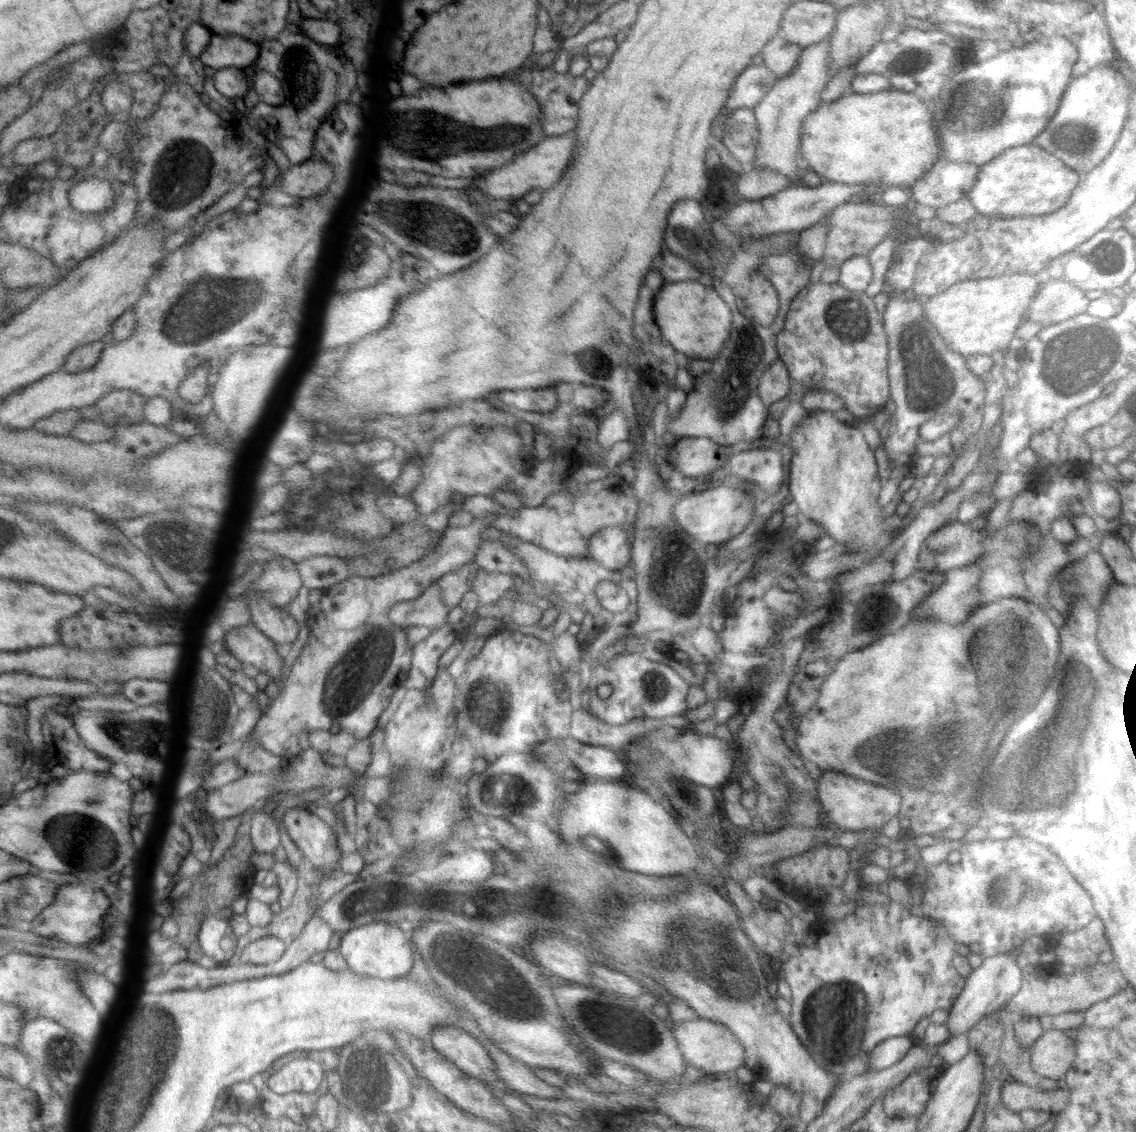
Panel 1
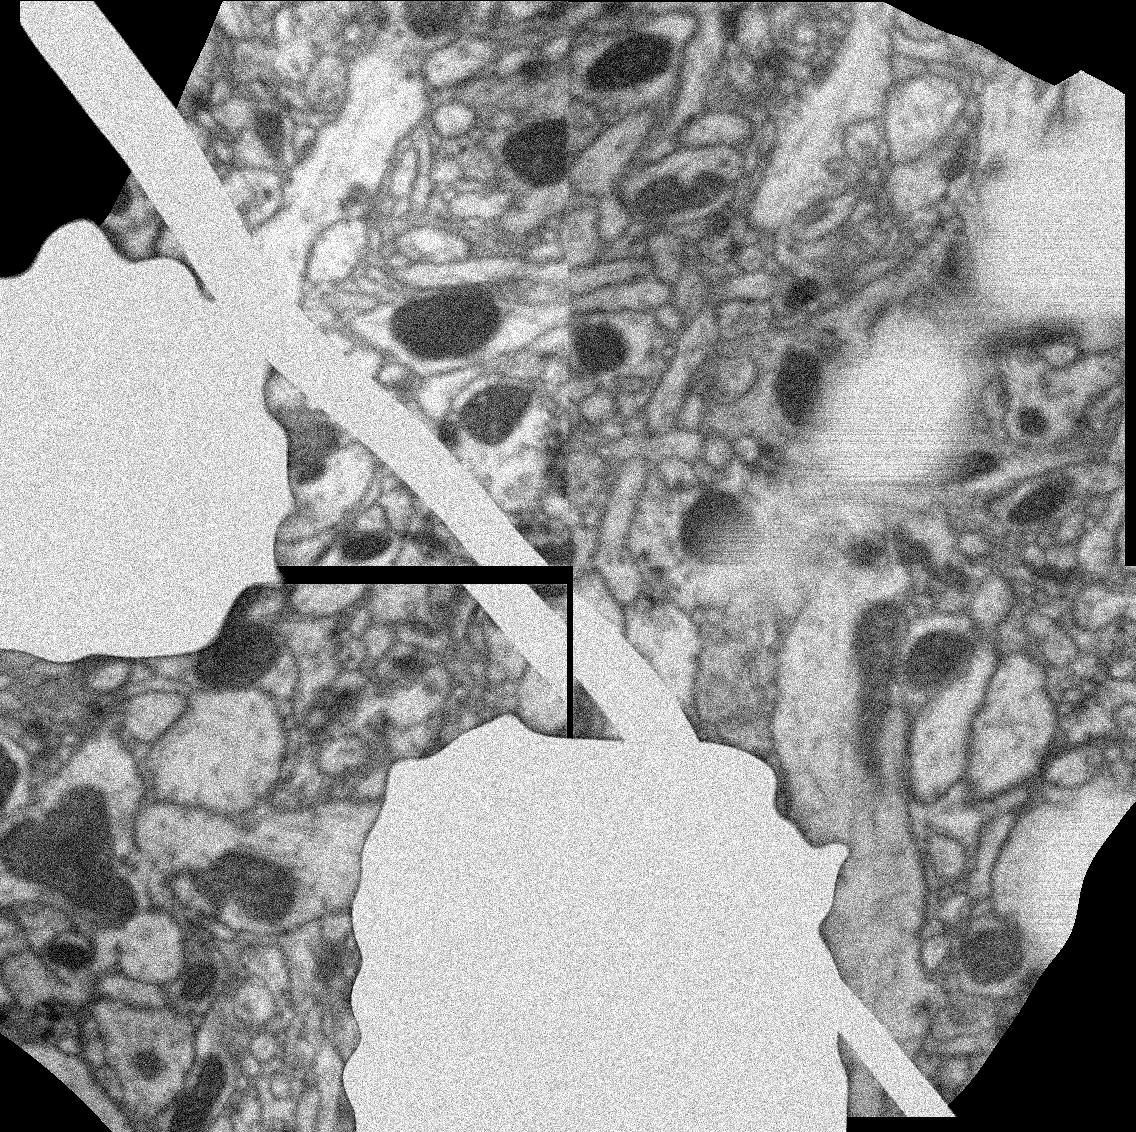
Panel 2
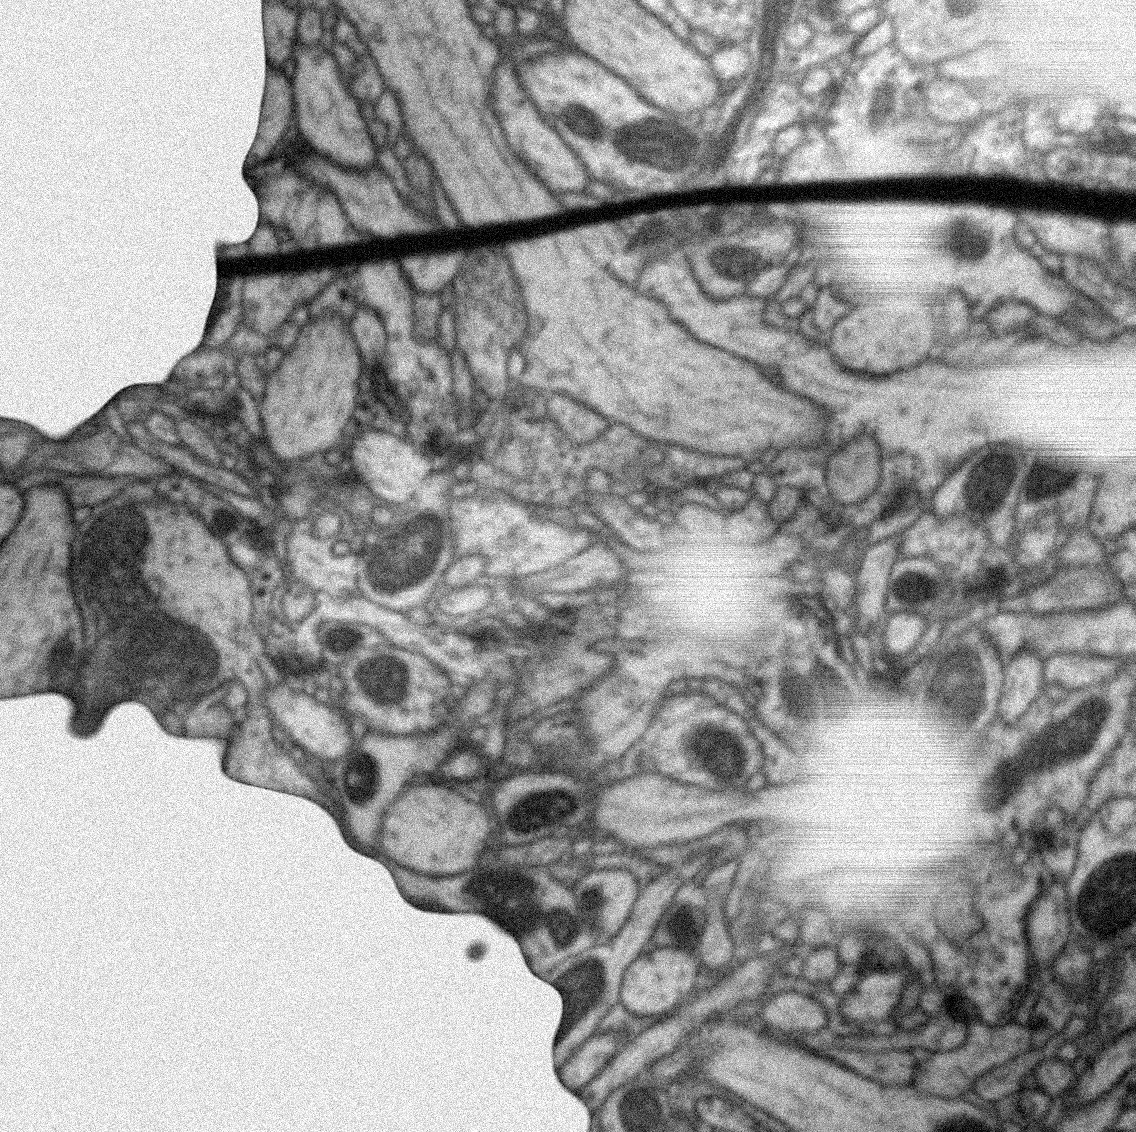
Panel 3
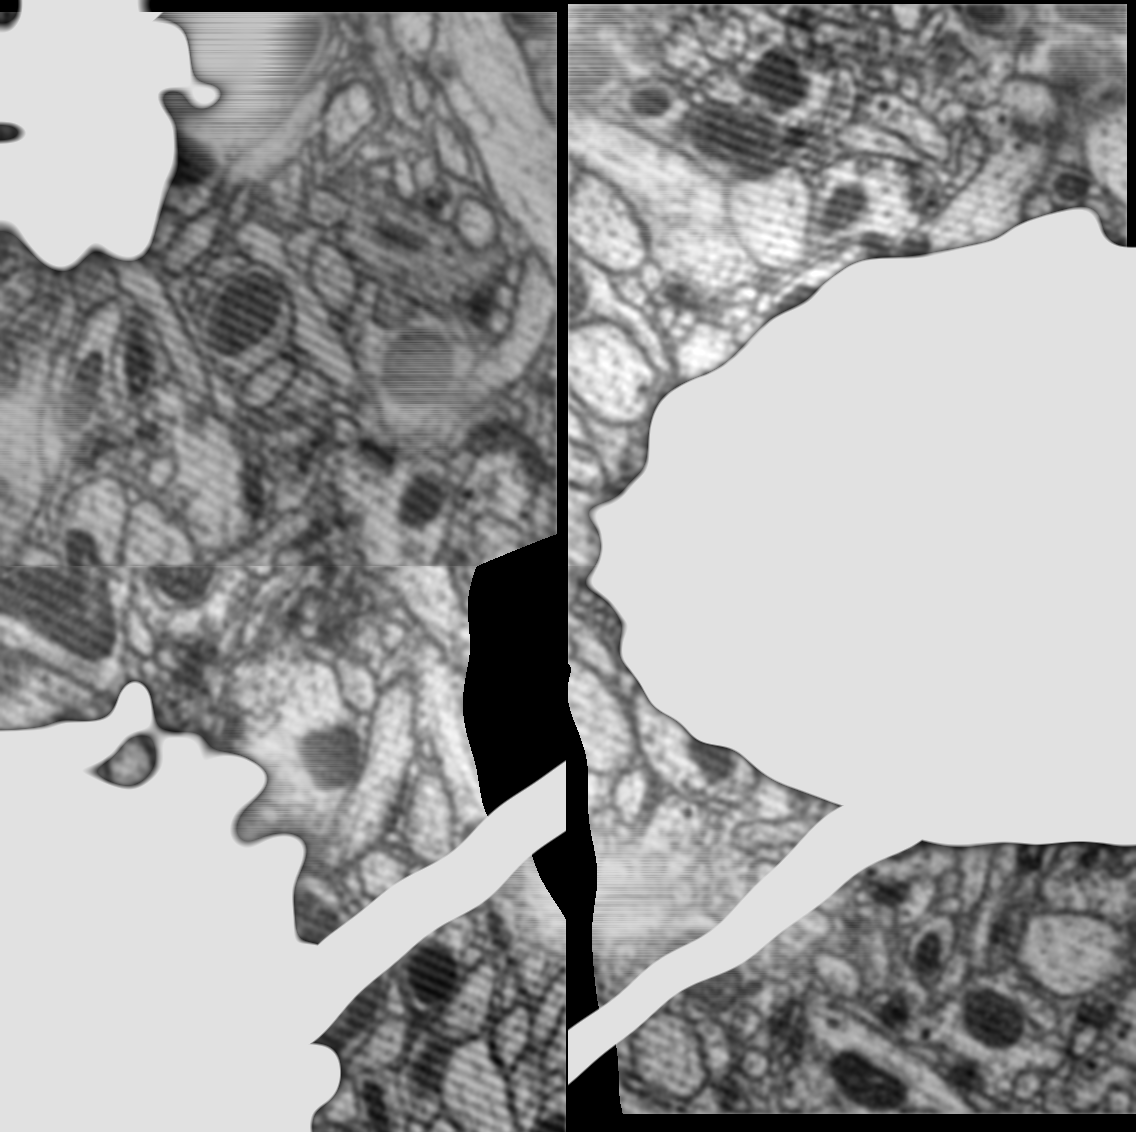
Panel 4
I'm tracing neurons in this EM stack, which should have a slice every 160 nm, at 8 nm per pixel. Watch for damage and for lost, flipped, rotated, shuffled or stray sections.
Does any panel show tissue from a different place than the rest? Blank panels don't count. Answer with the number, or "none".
none

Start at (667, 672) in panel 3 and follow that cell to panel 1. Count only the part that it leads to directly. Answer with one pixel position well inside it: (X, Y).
(505, 699)

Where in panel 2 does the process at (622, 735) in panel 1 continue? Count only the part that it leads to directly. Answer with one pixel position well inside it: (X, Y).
(398, 502)

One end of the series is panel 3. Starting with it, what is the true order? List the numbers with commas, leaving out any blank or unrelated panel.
3, 1, 4, 2

